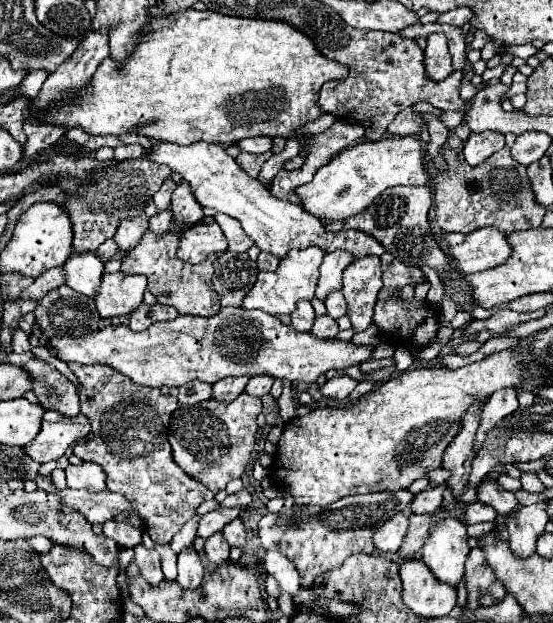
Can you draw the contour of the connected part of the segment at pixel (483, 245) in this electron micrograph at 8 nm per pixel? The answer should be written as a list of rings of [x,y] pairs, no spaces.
[[[479,228],[471,232],[463,244],[449,248],[449,258],[455,260],[455,268],[465,274],[495,268],[511,256],[511,246],[507,244],[507,234],[499,228]]]

